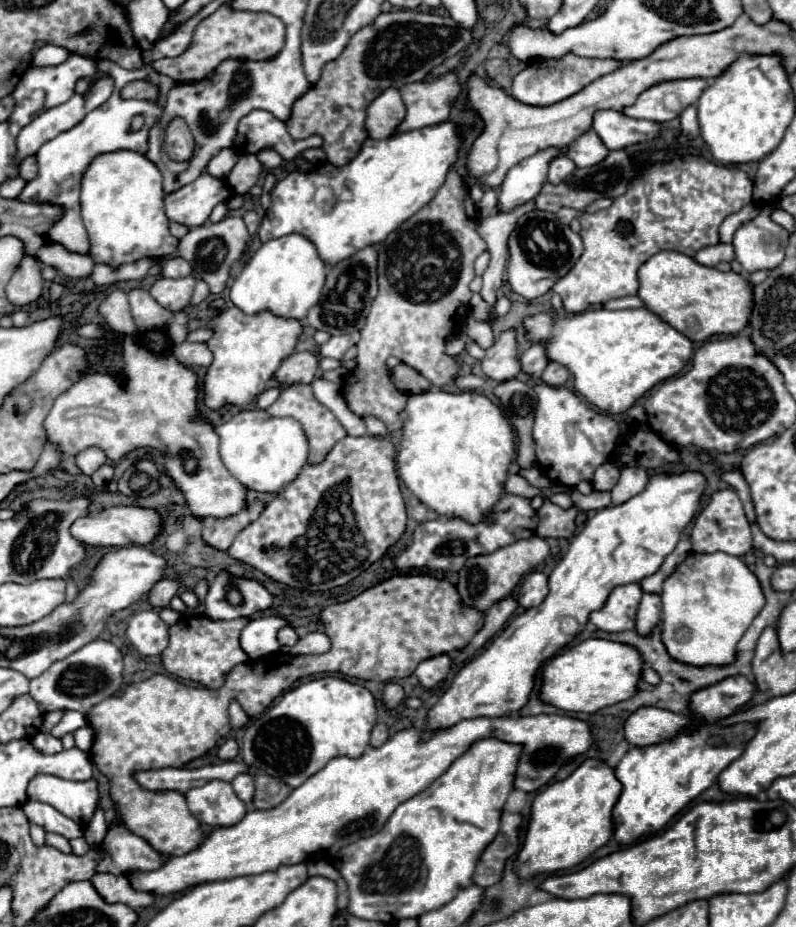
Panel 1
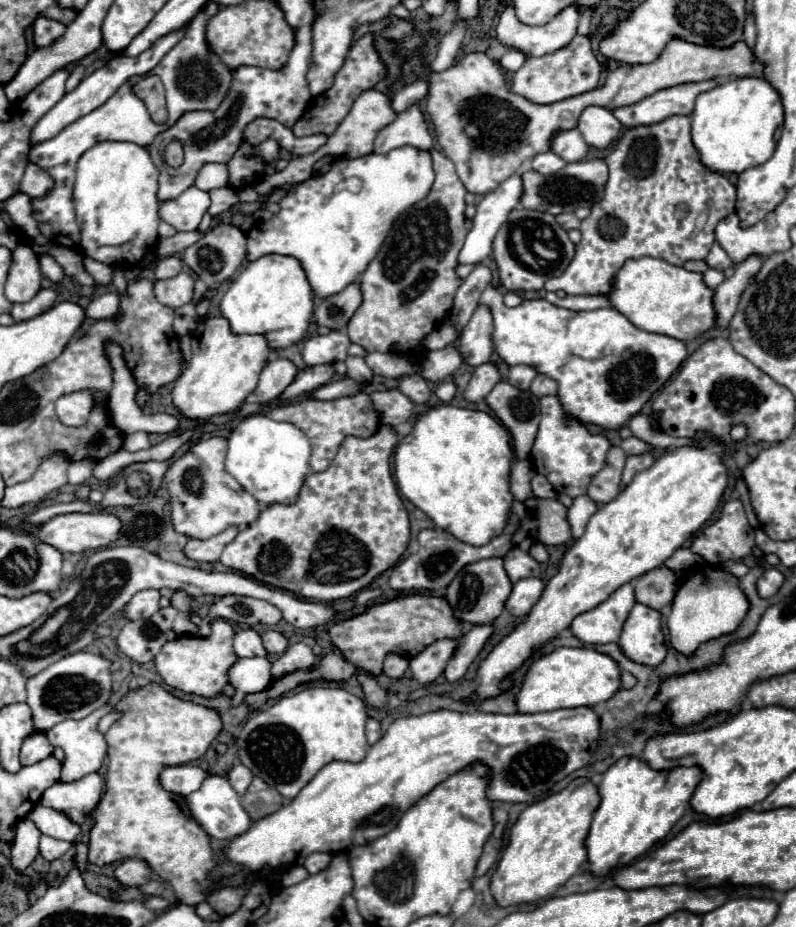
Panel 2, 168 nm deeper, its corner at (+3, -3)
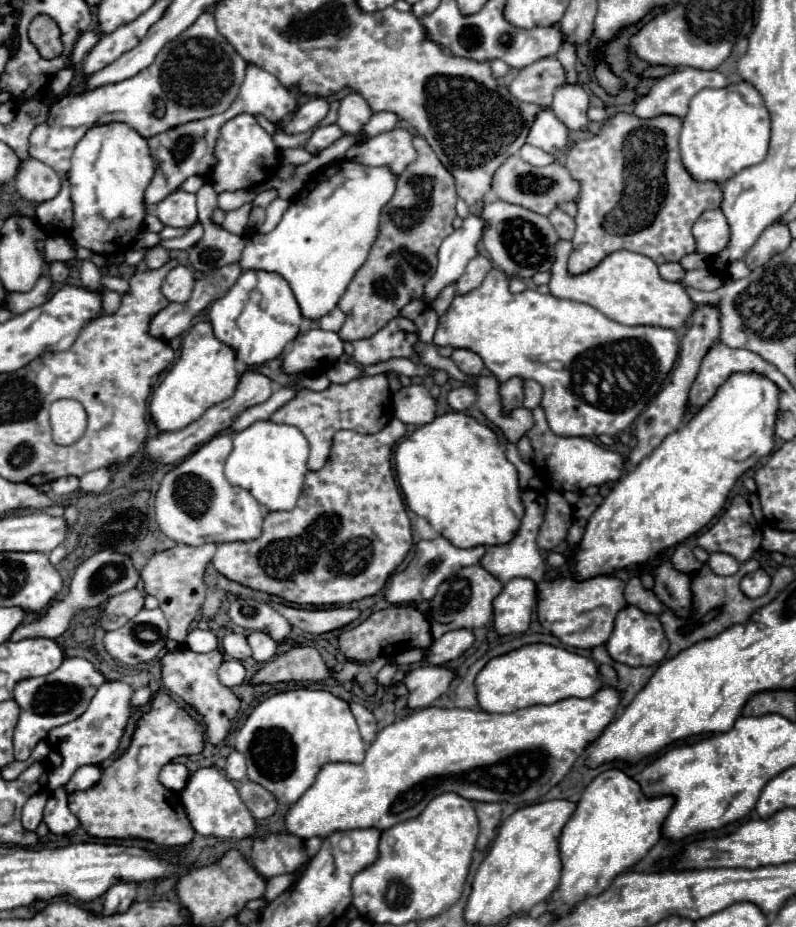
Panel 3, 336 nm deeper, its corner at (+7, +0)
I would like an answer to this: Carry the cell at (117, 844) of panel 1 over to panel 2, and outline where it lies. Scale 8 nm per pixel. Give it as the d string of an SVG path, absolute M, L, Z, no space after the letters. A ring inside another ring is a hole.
M126 859L122 865L116 867L114 877L126 889L128 887L140 887L140 885L144 885L144 883L150 881L150 869L148 869L146 861Z

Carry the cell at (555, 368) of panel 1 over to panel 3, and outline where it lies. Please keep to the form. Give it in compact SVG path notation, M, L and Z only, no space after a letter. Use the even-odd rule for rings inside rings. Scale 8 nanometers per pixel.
M524 380L524 392L526 392L524 406L530 408L530 410L540 404L540 398L542 398L542 394L544 394L542 386L540 386L536 380Z

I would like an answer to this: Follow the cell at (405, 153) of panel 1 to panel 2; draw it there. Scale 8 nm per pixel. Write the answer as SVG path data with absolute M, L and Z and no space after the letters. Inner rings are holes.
M412 147L394 149L386 155L370 153L358 159L336 159L332 169L326 175L310 177L308 181L296 185L296 189L288 189L288 195L280 201L280 213L272 219L252 227L248 237L248 261L256 261L262 255L288 255L296 257L306 273L310 289L314 297L326 299L340 291L344 291L350 283L356 283L368 263L376 257L380 245L386 239L394 219L408 207L412 207L420 197L428 195L432 187L432 157L428 151L418 151Z

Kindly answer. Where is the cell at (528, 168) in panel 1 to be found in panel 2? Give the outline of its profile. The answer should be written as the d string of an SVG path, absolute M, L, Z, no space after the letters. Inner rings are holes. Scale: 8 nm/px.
M512 175L498 189L484 195L476 205L476 215L472 217L472 229L458 253L458 265L474 265L492 253L492 239L500 225L506 221L508 213L520 201L520 175Z

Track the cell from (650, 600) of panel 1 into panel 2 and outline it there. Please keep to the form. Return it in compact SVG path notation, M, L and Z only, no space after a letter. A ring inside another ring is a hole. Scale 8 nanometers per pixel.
M636 603L632 607L618 639L618 645L628 659L642 665L658 665L666 659L668 647L664 643L660 619L662 615L646 605Z

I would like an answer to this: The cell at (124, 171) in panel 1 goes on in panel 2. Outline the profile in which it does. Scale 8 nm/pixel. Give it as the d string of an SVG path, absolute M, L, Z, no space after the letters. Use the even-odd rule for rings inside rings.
M100 141L94 147L90 147L76 165L76 183L74 183L74 209L82 231L80 247L84 255L106 265L126 265L140 259L146 253L146 251L132 251L134 247L156 245L158 241L156 229L160 223L160 215L158 215L160 201L156 199L156 191L158 191L158 169L152 163L146 147L128 141ZM104 245L110 245L112 253L102 253Z

